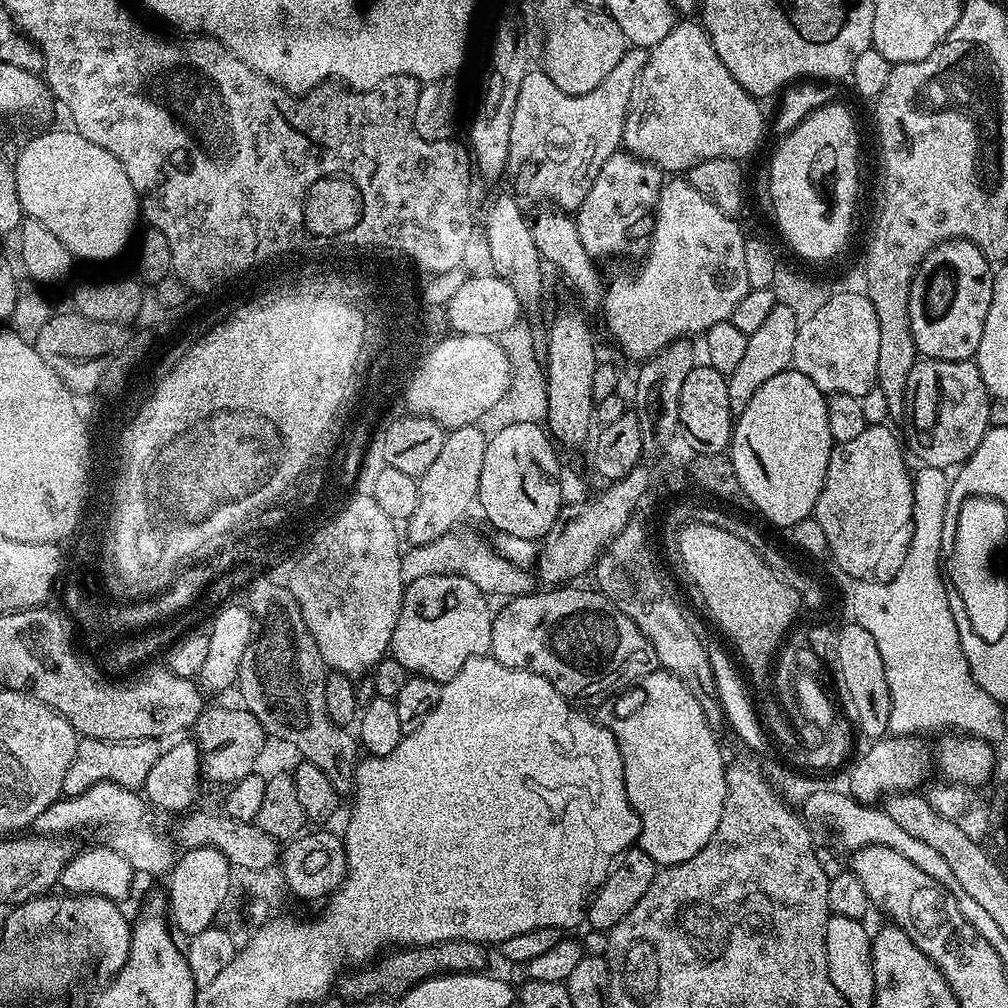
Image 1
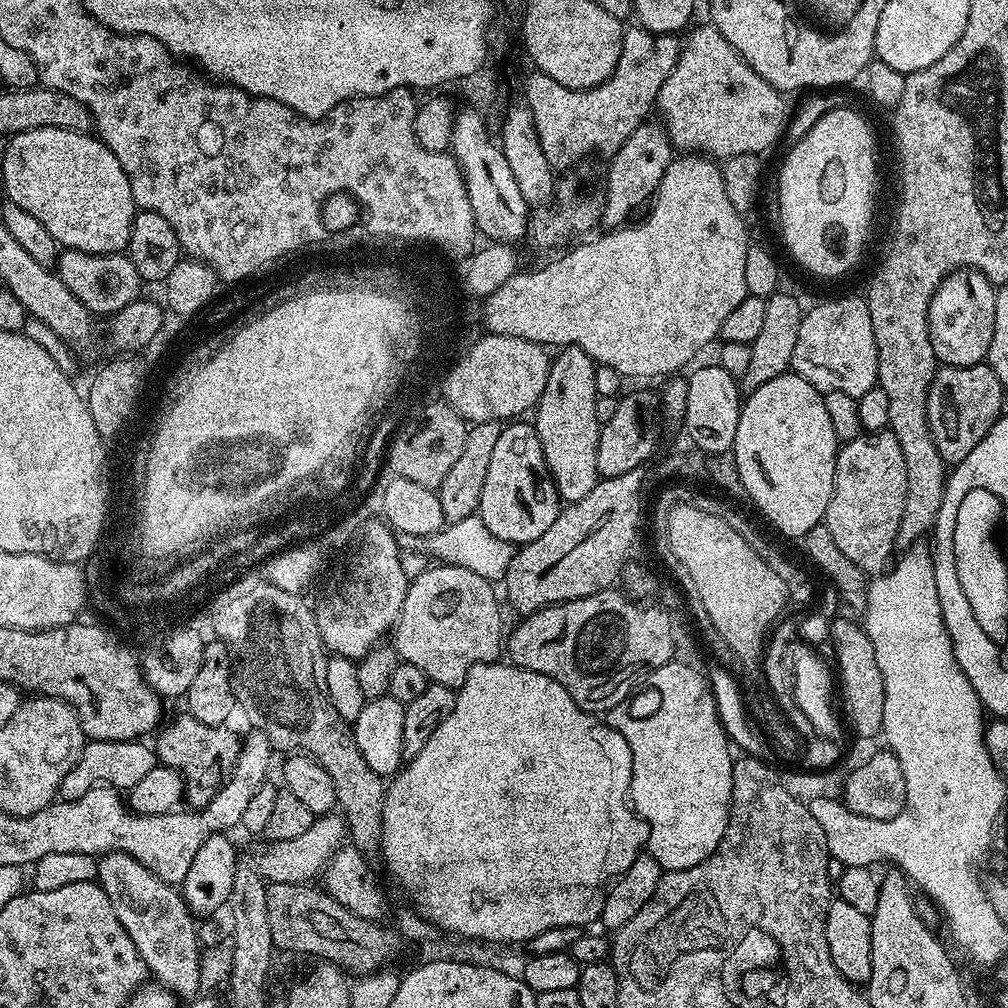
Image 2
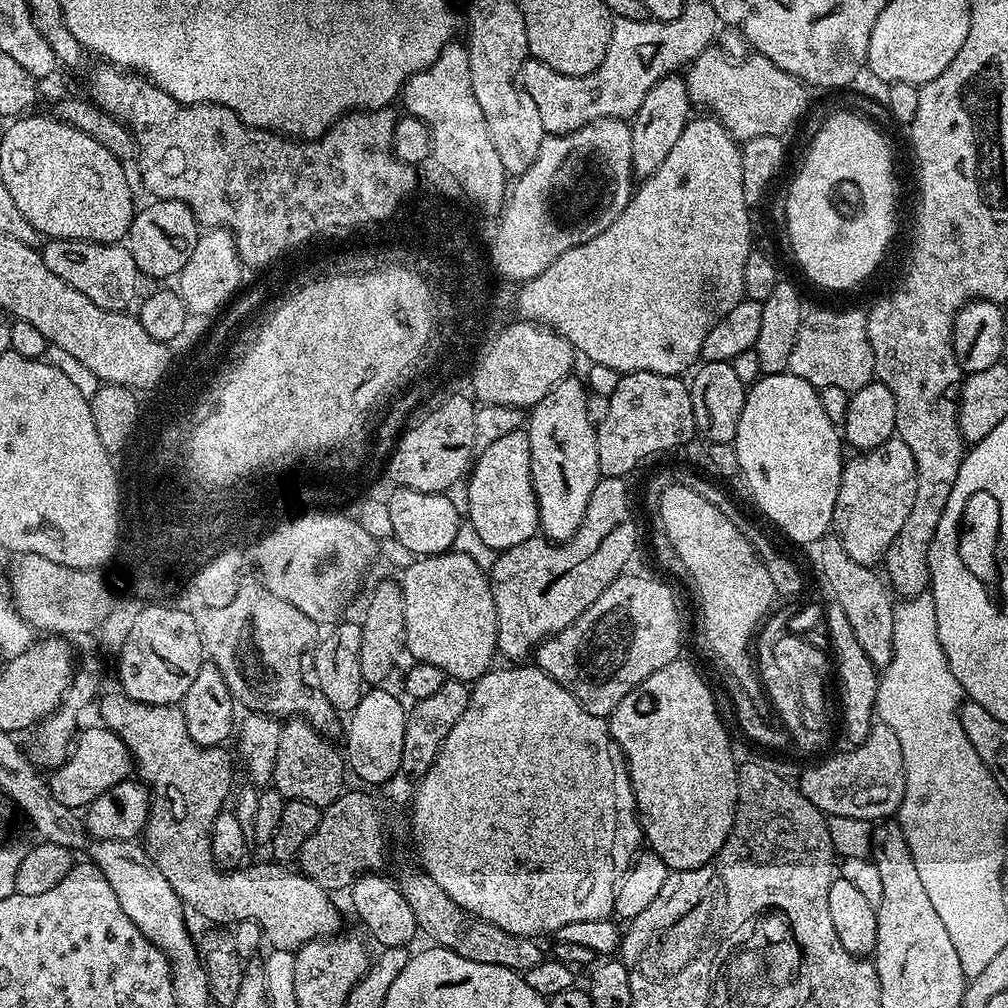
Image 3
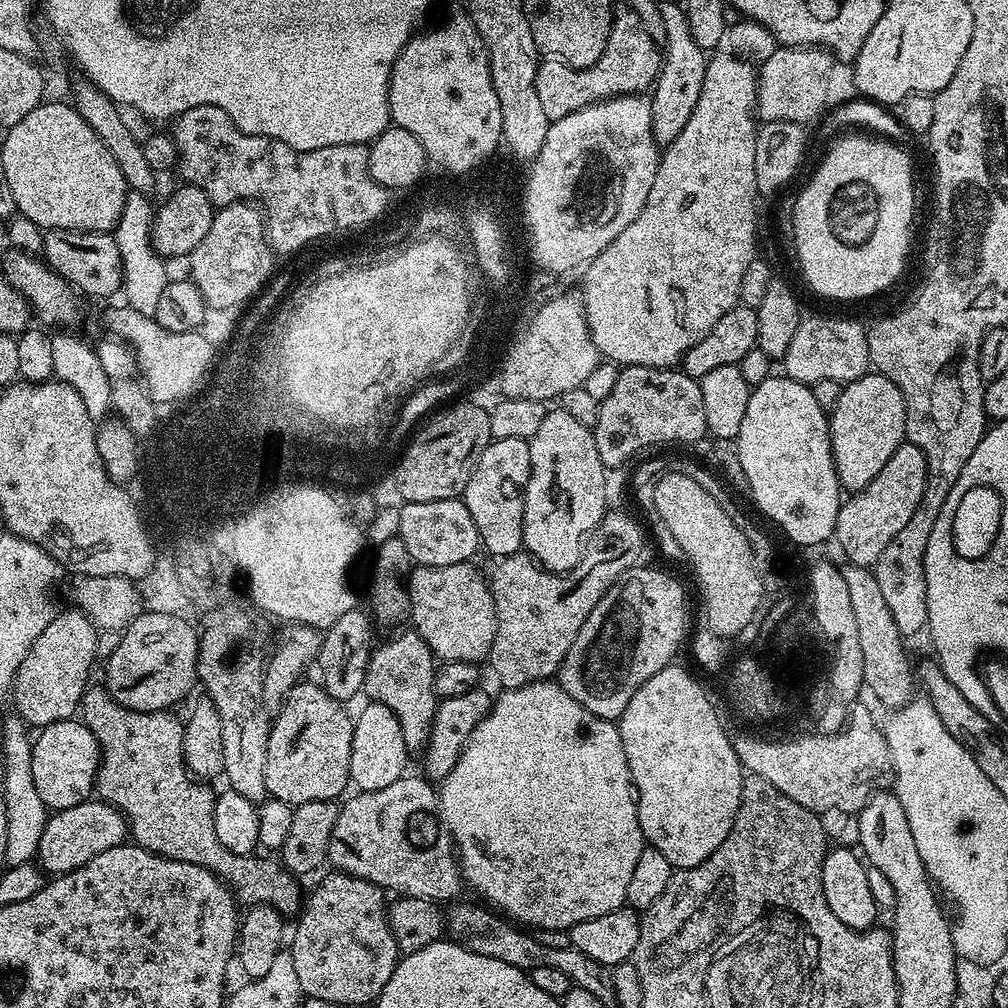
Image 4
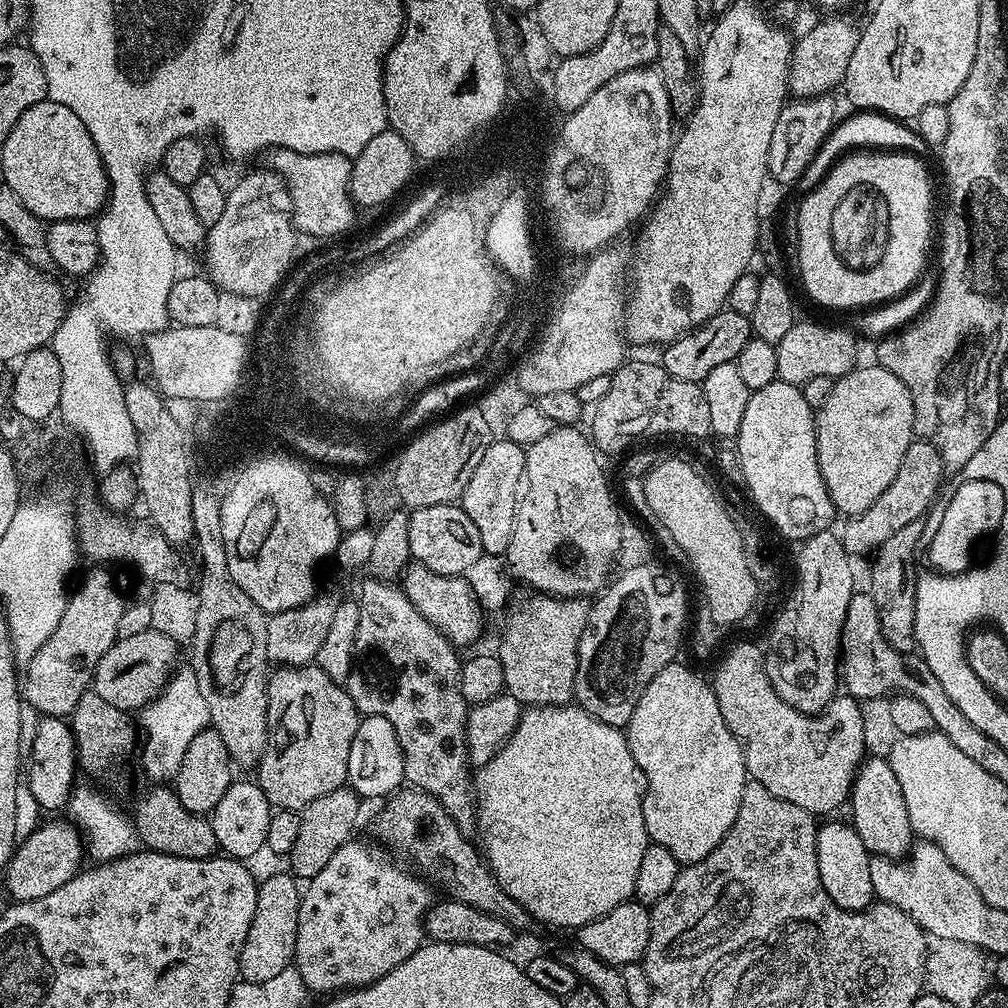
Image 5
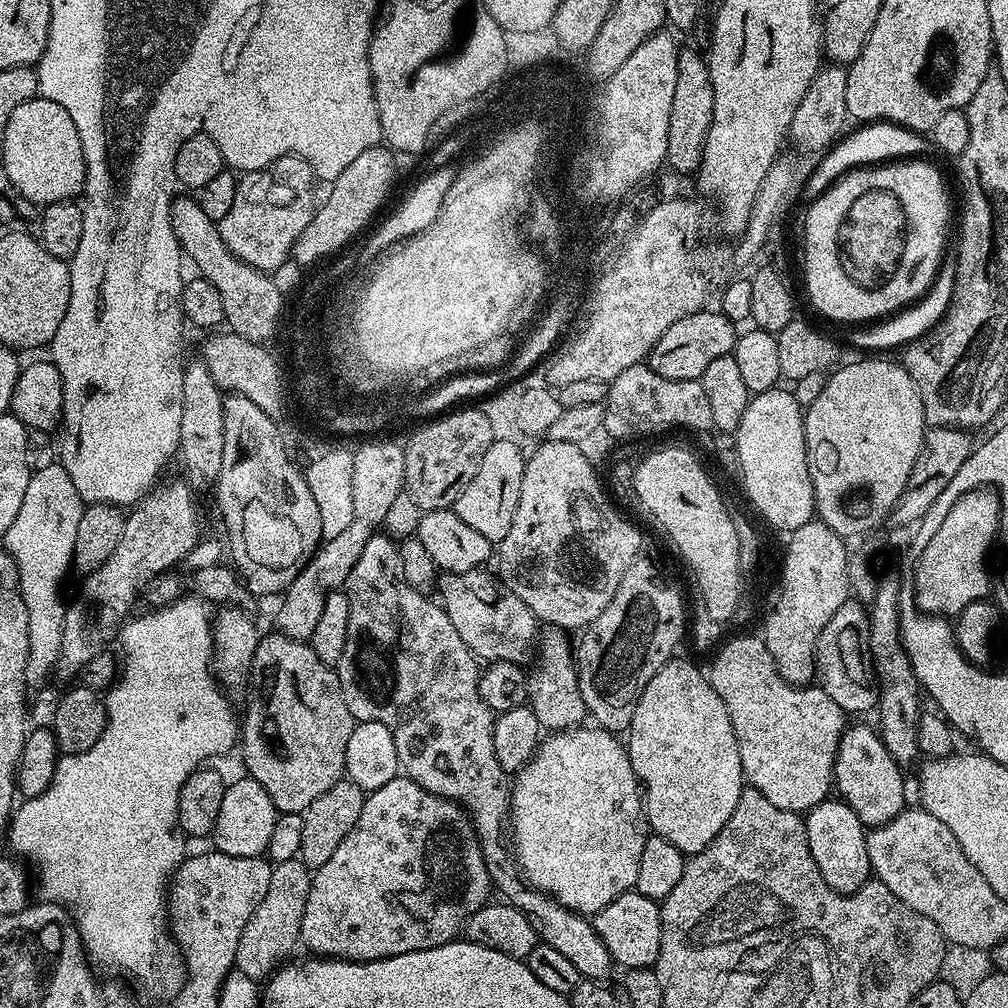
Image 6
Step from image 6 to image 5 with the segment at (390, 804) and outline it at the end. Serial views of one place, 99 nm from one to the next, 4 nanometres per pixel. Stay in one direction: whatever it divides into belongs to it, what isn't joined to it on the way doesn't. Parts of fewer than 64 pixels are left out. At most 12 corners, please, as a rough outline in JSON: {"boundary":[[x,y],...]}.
{"boundary":[[339,848],[300,897],[309,993],[390,974],[425,943],[429,881]]}

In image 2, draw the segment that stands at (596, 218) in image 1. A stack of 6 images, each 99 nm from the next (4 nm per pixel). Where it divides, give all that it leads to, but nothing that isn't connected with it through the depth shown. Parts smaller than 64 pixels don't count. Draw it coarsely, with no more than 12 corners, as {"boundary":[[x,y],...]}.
{"boundary":[[645,122],[611,153],[605,229],[656,195],[674,149]]}

